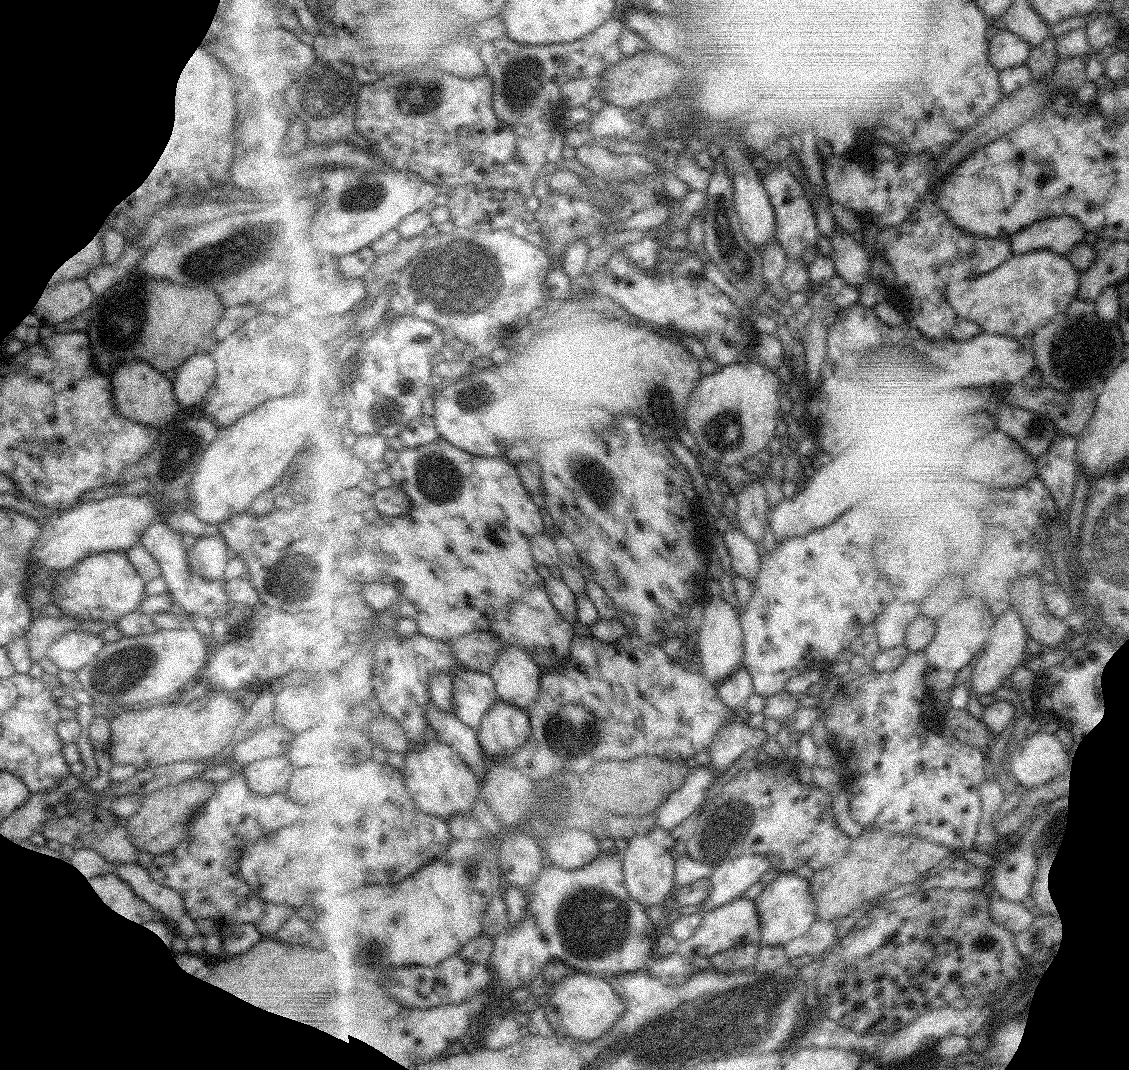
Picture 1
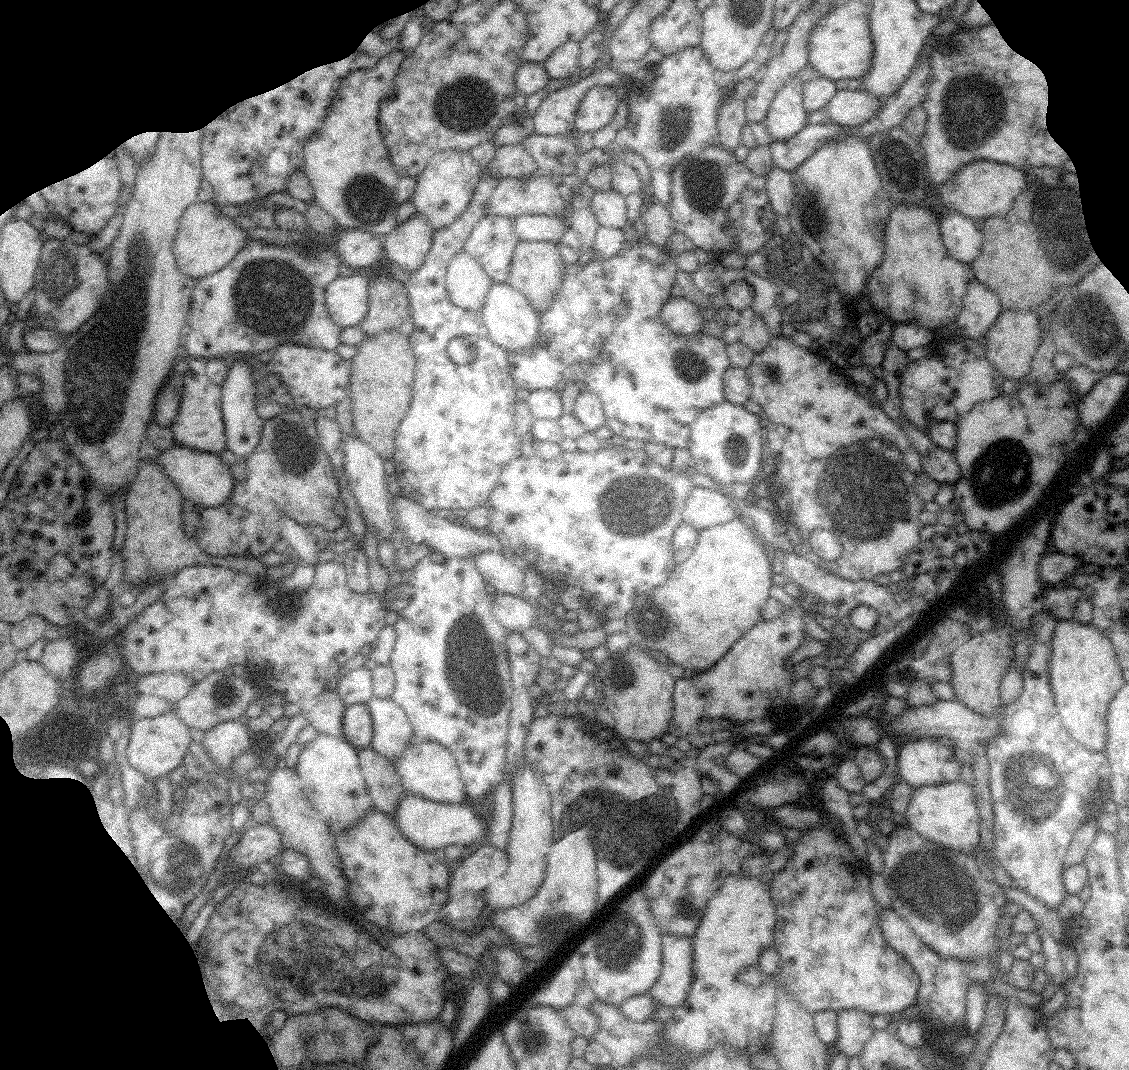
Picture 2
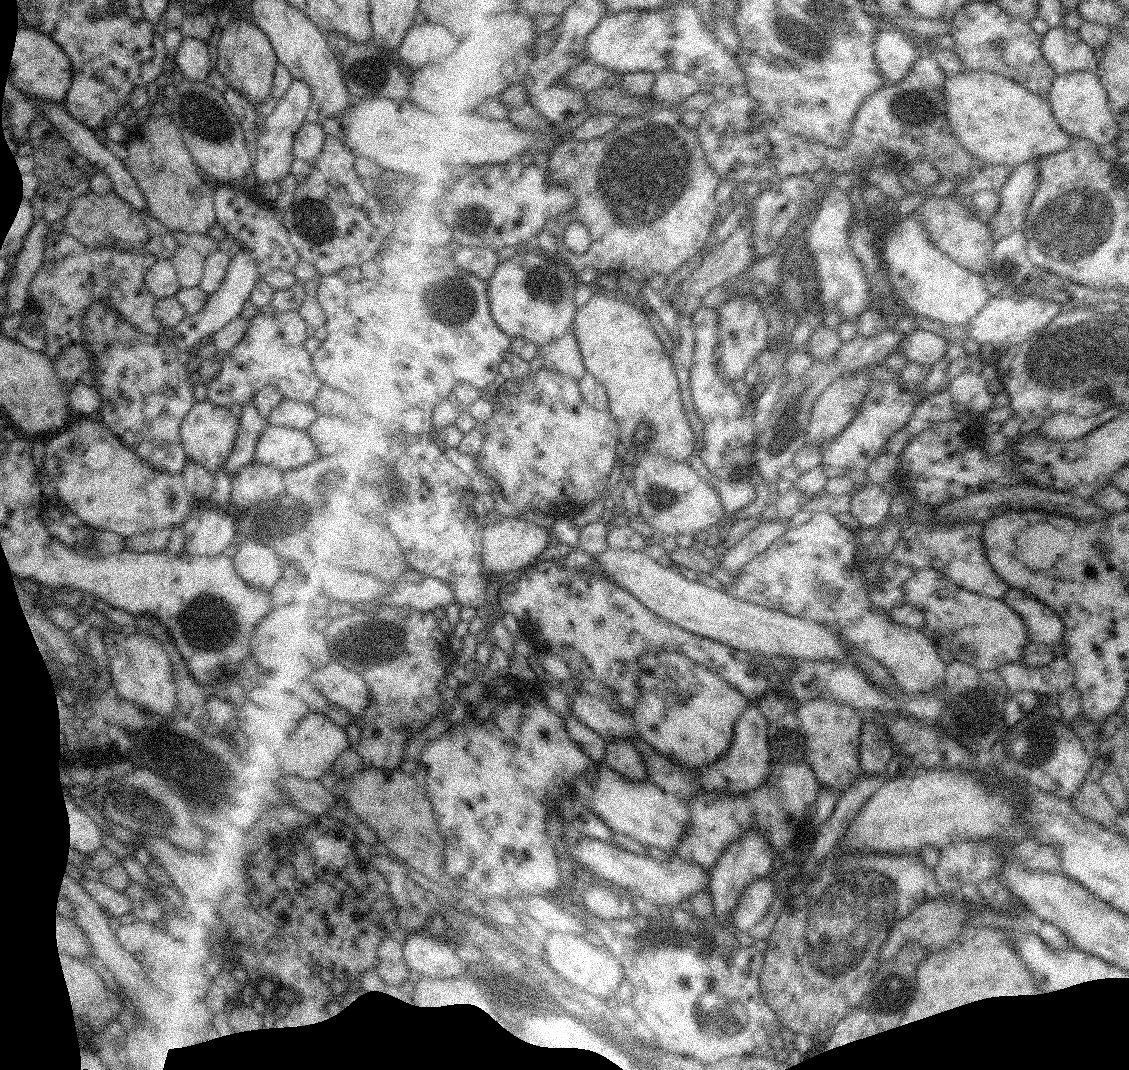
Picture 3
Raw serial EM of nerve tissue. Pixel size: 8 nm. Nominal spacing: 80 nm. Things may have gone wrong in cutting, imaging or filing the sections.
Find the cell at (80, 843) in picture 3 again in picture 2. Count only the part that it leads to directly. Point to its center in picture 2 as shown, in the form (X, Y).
(20, 244)

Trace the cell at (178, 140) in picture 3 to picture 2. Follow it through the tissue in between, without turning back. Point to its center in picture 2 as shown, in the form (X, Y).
(630, 41)

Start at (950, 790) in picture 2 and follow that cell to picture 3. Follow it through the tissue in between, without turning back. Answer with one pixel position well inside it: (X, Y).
(1014, 322)

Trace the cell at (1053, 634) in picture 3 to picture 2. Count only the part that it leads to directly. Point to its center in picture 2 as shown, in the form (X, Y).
(670, 991)

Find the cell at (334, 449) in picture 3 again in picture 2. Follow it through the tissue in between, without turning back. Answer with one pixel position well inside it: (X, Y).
(513, 324)

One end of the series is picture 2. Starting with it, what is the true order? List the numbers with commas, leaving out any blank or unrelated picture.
2, 1, 3

